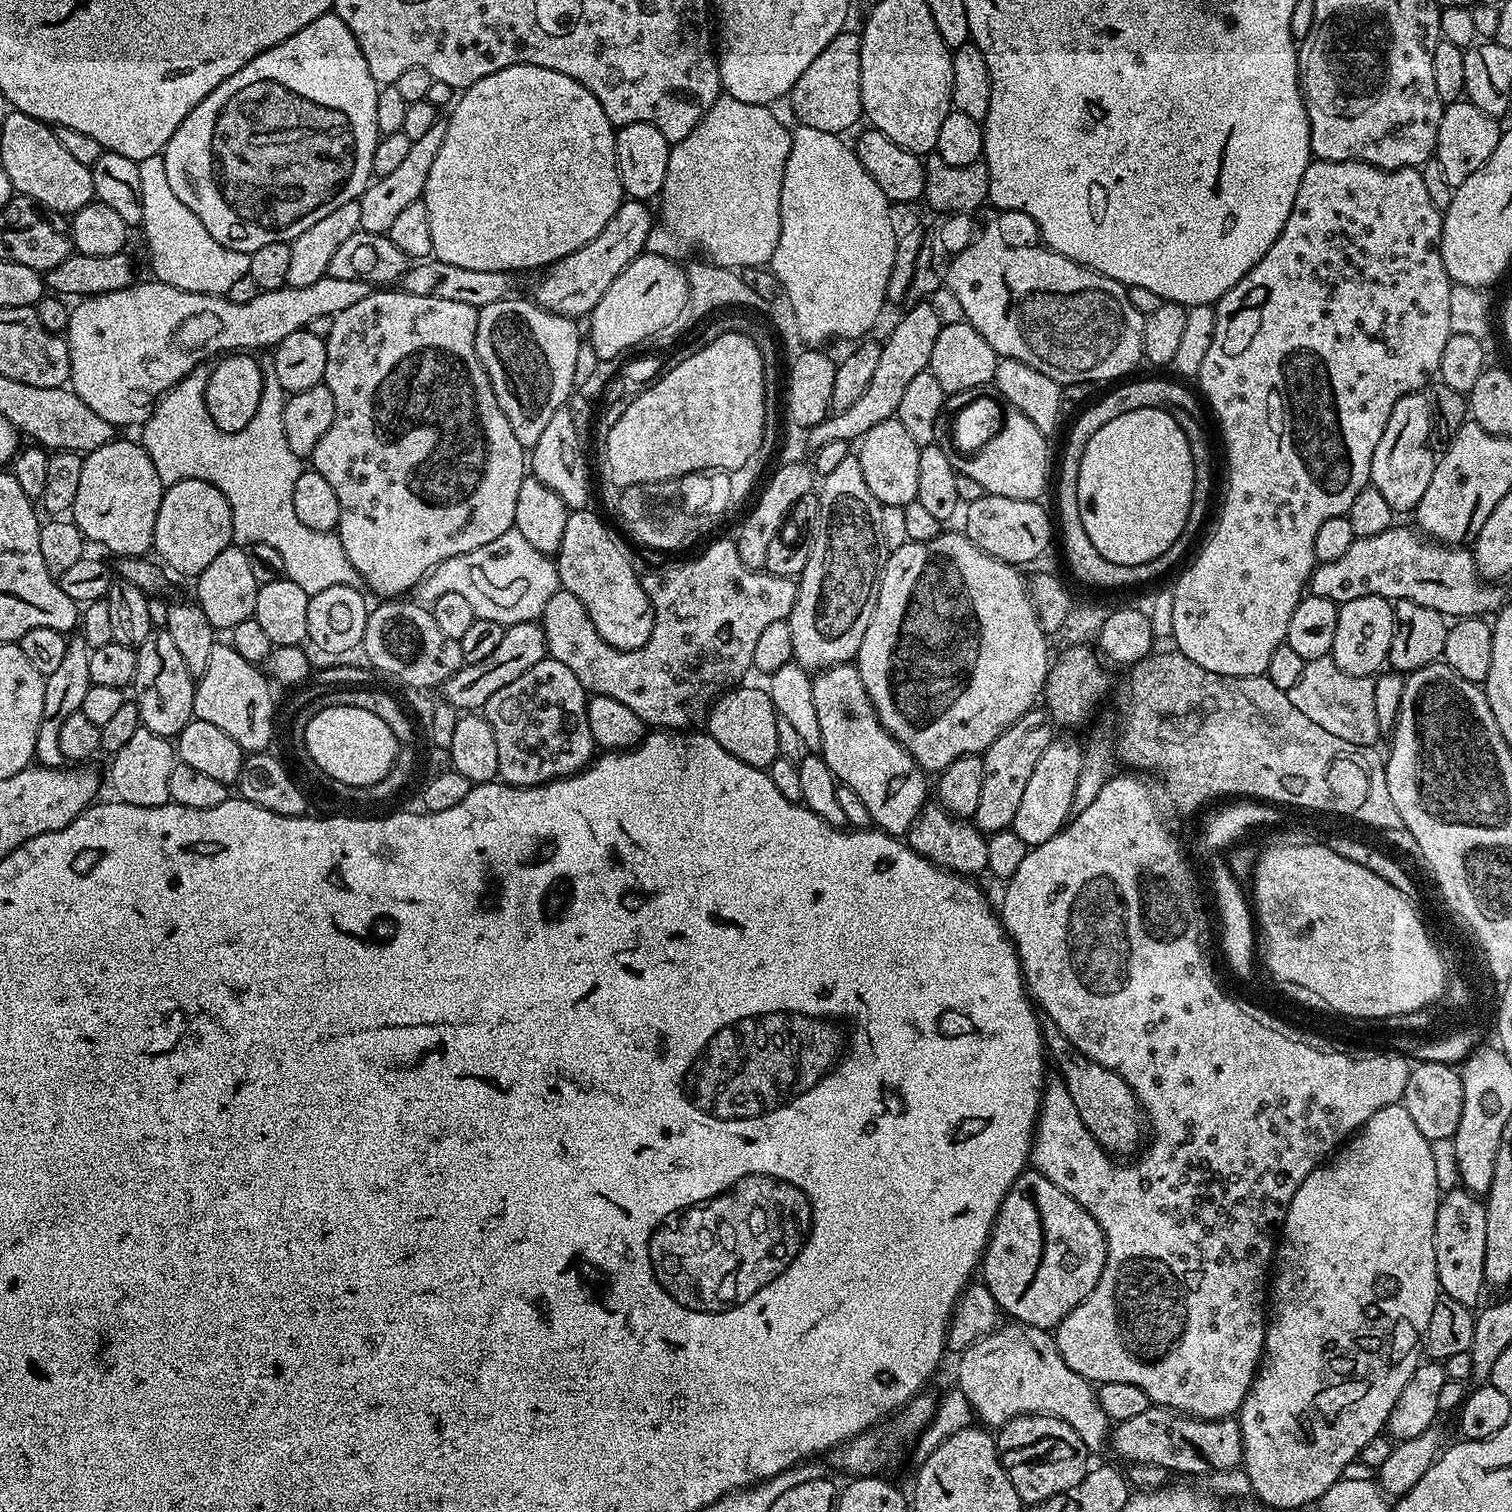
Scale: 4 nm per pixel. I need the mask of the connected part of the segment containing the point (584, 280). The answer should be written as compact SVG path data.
M628 198L621 202L618 210L614 210L614 218L606 222L598 238L574 250L574 254L557 260L541 275L545 276L536 284L535 304L559 316L581 318L580 316L587 317L591 314L594 306L598 306L602 294L610 290L610 282L614 282L614 278L618 278L618 274L622 274L622 270L626 270L630 262L645 255L654 227L654 212L648 207L642 200Z

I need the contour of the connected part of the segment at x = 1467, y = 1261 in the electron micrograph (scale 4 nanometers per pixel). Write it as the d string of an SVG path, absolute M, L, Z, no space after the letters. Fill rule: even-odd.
M1460 1186L1441 1195L1436 1215L1434 1258L1441 1293L1454 1298L1454 1302L1476 1306L1480 1300L1480 1291L1486 1288L1486 1204L1479 1195Z

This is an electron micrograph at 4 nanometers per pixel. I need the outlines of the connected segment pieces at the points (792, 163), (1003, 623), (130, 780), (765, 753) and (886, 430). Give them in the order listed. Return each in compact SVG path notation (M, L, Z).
M800 124L791 129L792 145L790 146L790 158L786 158L786 170L782 174L782 198L780 199L780 217L782 226L780 227L780 237L778 246L774 250L770 261L770 271L780 280L780 285L784 288L787 307L792 307L792 316L796 319L796 328L800 331L800 336L805 340L805 345L820 346L823 340L852 340L859 341L867 337L868 332L880 320L880 311L886 307L885 296L887 294L887 282L890 278L890 270L894 261L895 240L894 231L890 230L890 219L888 208L890 205L886 194L866 174L866 166L856 156L855 147L851 143L843 144L841 137L834 132L826 130L814 130L814 126Z
M945 531L930 542L909 542L891 552L883 561L870 626L866 626L862 646L854 661L862 678L862 686L866 686L866 694L876 711L876 717L880 719L884 729L916 759L916 763L928 774L943 772L946 766L950 766L950 762L954 762L954 758L984 753L1011 724L1018 722L1018 718L1022 718L1022 714L1033 711L1041 699L1050 667L1049 637L1041 626L1036 608L1032 604L1029 585L1025 577L1024 580L1020 577L1021 569L1015 564L1007 564L986 554L978 546L974 546L974 542L970 542L967 536L959 531L956 532Z
M141 727L134 730L134 735L126 741L126 746L111 757L112 769L108 776L112 779L112 788L116 791L115 799L130 806L162 806L169 803L170 770L178 762L173 741L166 736L154 734L150 729Z
M733 687L716 699L716 703L708 712L706 731L714 738L714 742L718 742L718 746L722 746L722 750L730 750L734 758L755 768L767 770L782 752L780 748L781 725L778 723L772 699L767 691L763 687L744 687Z
M898 419L880 422L858 440L858 455L862 466L862 475L866 478L866 486L870 486L870 494L880 505L889 504L903 508L916 500L918 494L918 454L921 445L910 438L906 426Z

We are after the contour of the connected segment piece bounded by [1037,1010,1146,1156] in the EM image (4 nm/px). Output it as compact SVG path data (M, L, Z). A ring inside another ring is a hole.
M1043 1010L1039 1011L1037 1016L1045 1051L1049 1055L1058 1054L1060 1068L1064 1071L1063 1081L1079 1117L1082 1118L1084 1128L1090 1130L1106 1152L1116 1156L1130 1153L1133 1155L1139 1149L1138 1144L1143 1128L1145 1131L1146 1120L1140 1102L1130 1085L1117 1074L1115 1069L1104 1067L1081 1056L1075 1050L1073 1043L1058 1030L1057 1023Z

